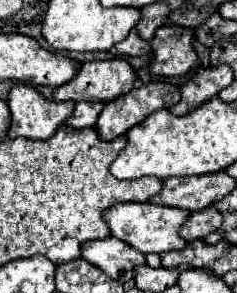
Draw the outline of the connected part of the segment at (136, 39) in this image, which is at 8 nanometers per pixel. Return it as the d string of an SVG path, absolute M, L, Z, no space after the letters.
M132 30L128 34L128 38L124 38L122 42L116 44L116 54L118 56L142 56L142 54L150 54L152 48L150 48L150 42L142 40L136 30Z

